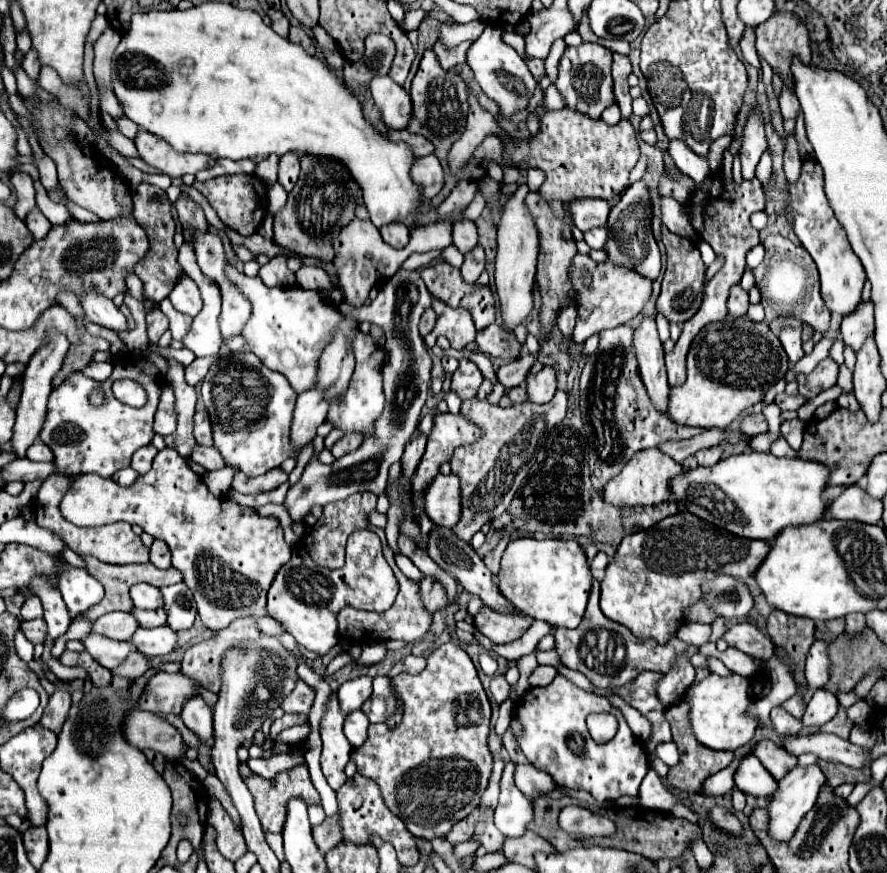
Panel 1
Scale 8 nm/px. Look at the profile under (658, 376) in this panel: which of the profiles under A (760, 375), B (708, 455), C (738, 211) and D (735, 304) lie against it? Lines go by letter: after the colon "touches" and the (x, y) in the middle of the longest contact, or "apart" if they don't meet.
A: touches (668, 401)
B: apart
C: touches (666, 371)
D: apart

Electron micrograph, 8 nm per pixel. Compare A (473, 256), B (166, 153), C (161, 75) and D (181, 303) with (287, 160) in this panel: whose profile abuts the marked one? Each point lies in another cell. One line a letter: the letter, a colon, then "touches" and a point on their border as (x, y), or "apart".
A: apart
B: apart
C: touches (289, 152)
D: apart

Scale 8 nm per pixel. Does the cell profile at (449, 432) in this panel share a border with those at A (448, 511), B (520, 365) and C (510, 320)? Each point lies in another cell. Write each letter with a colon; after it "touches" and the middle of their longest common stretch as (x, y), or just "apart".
A: touches (425, 490)
B: apart
C: apart

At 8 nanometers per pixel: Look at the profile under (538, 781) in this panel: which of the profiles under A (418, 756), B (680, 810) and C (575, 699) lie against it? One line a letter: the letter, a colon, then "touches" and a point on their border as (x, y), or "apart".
A: apart
B: apart
C: touches (545, 772)

